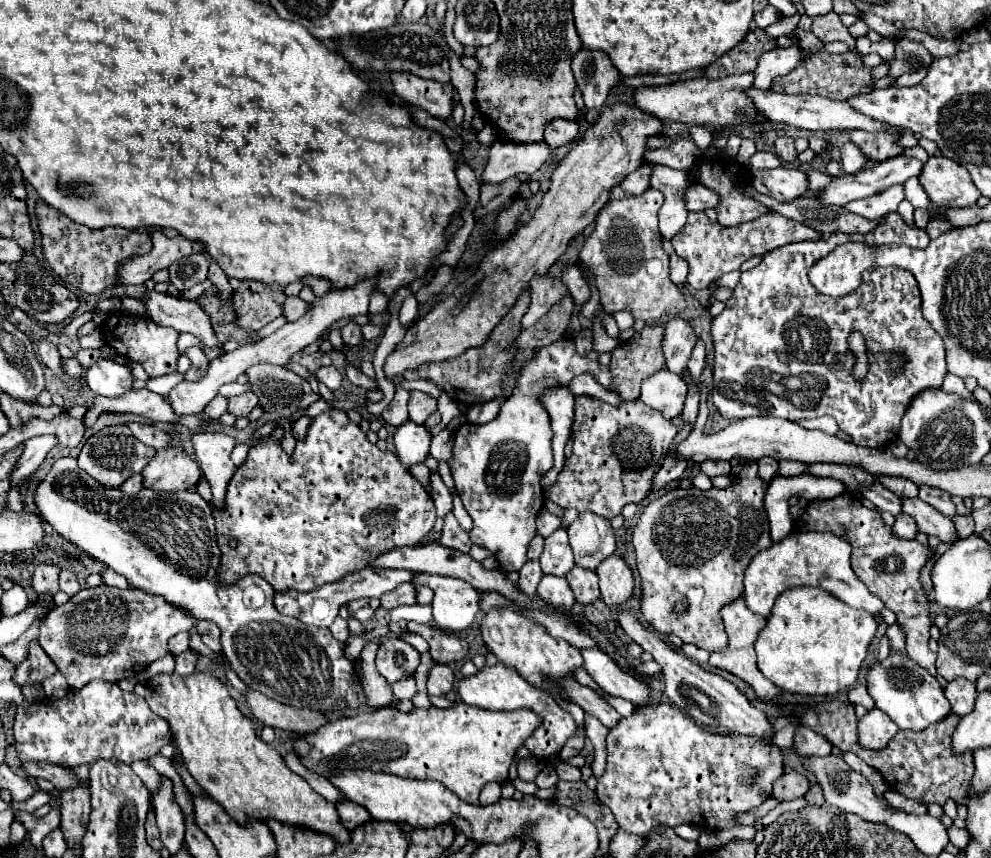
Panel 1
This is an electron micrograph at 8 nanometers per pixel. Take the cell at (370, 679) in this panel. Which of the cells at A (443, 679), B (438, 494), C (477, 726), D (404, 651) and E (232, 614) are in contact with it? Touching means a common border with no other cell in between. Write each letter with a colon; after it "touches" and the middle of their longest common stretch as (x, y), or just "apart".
A: apart
B: apart
C: touches (380, 708)
D: touches (377, 668)
E: touches (360, 683)

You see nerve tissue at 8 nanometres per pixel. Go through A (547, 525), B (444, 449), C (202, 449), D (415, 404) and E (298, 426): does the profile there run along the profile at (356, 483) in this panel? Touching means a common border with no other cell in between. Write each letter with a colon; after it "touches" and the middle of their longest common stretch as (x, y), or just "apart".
A: apart
B: apart
C: touches (226, 488)
D: apart
E: touches (307, 431)

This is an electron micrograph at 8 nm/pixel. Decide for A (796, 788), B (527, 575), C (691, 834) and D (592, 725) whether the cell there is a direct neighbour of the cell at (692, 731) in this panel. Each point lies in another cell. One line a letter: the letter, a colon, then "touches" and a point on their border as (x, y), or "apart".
A: touches (775, 780)
B: apart
C: touches (690, 824)
D: touches (605, 753)

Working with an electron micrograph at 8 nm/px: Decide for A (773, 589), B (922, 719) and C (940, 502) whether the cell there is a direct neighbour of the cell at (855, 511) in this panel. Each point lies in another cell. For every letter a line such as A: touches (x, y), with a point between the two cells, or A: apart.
A: touches (850, 559)
B: touches (920, 665)
C: apart

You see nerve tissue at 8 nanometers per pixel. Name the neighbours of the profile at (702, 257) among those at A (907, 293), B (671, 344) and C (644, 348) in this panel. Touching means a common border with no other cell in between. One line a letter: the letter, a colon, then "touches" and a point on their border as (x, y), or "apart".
A: touches (791, 242)
B: apart
C: apart

